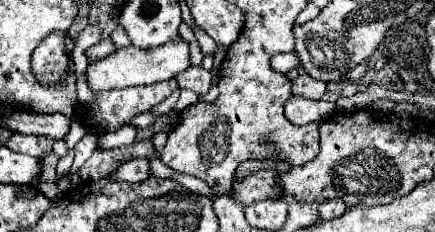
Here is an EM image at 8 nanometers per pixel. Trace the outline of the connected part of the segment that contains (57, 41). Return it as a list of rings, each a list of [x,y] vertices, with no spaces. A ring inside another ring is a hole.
[[[56,31],[56,33],[50,33],[32,53],[32,73],[36,77],[36,81],[40,85],[46,85],[46,87],[56,87],[60,81],[66,79],[68,75],[68,69],[70,69],[70,57],[66,55],[66,39],[70,35],[62,35],[62,31]]]

